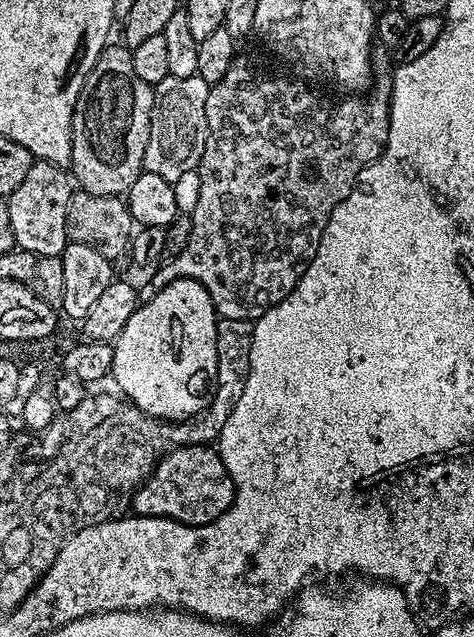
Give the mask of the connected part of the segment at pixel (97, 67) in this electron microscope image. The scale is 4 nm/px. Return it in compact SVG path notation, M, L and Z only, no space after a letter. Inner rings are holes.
M107 44L98 56L78 96L72 119L72 155L69 163L73 180L80 186L81 192L109 197L124 195L130 190L132 183L136 183L138 176L144 172L142 160L144 151L148 147L150 116L154 106L153 88L148 83L144 83L140 75L136 75L132 67L130 50L125 44L114 44Z

